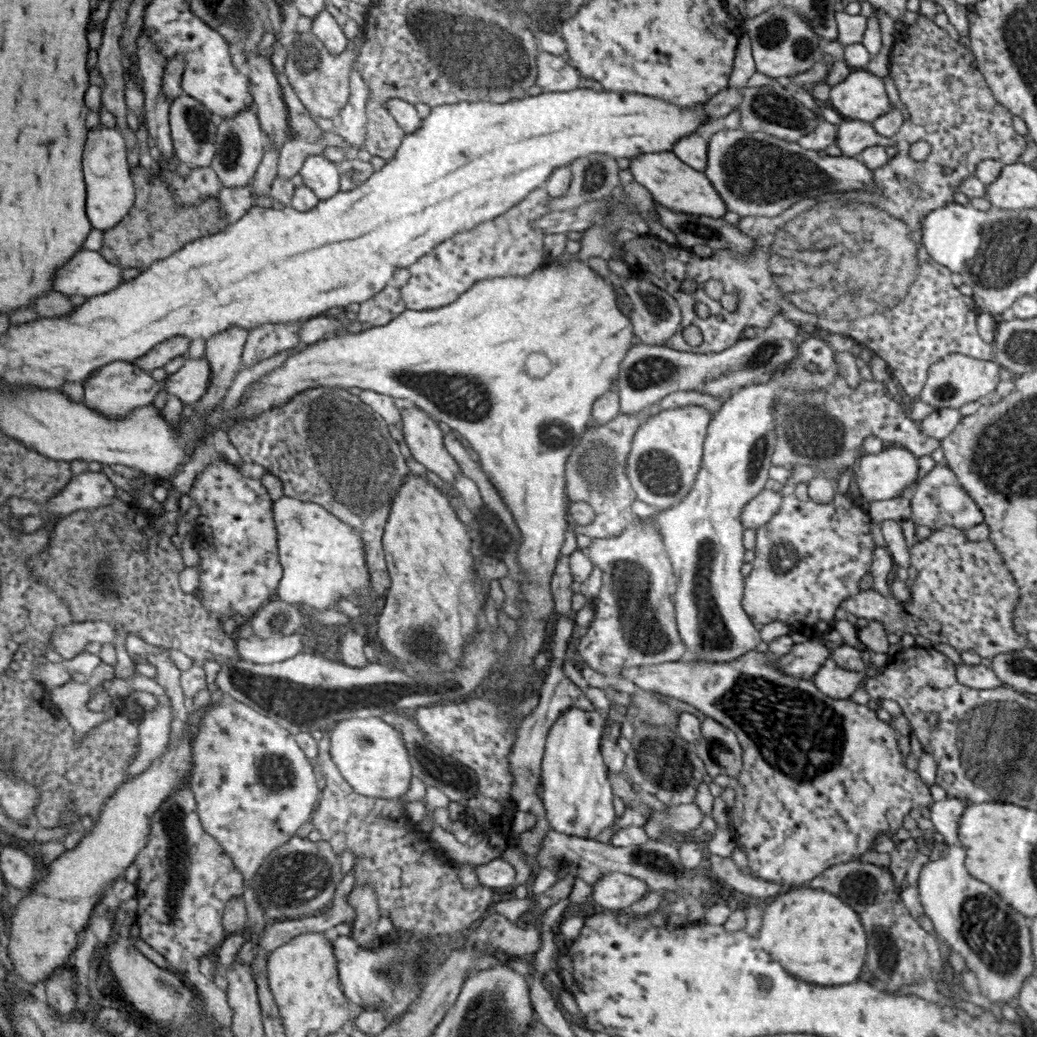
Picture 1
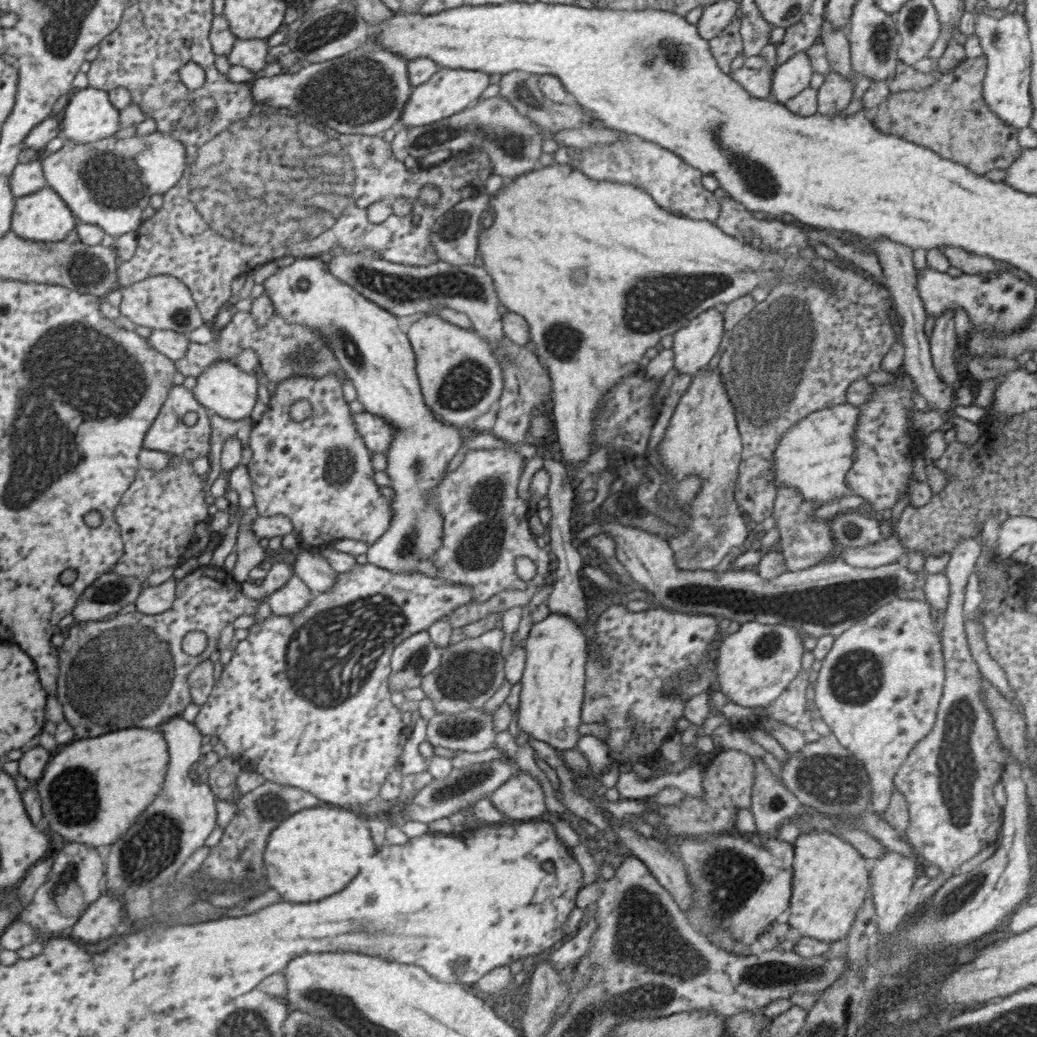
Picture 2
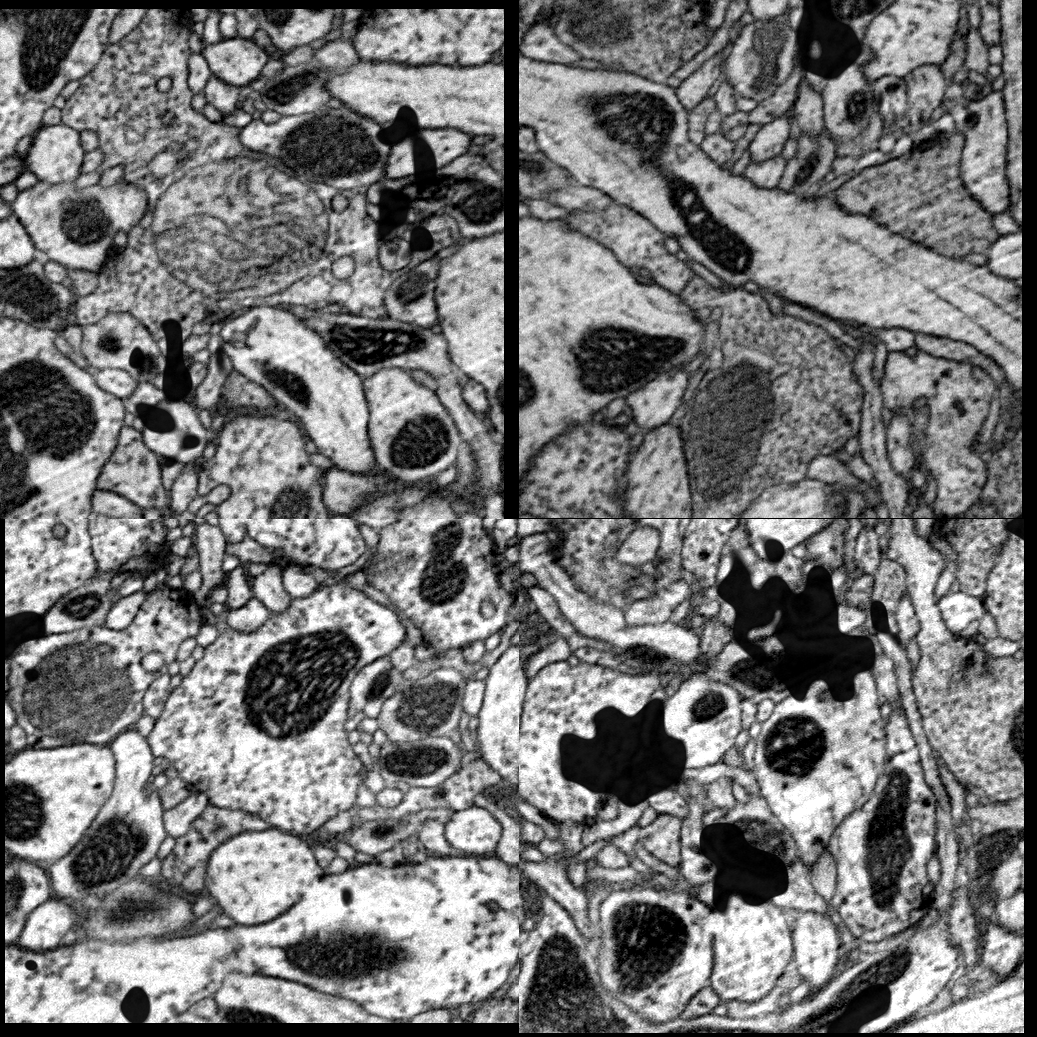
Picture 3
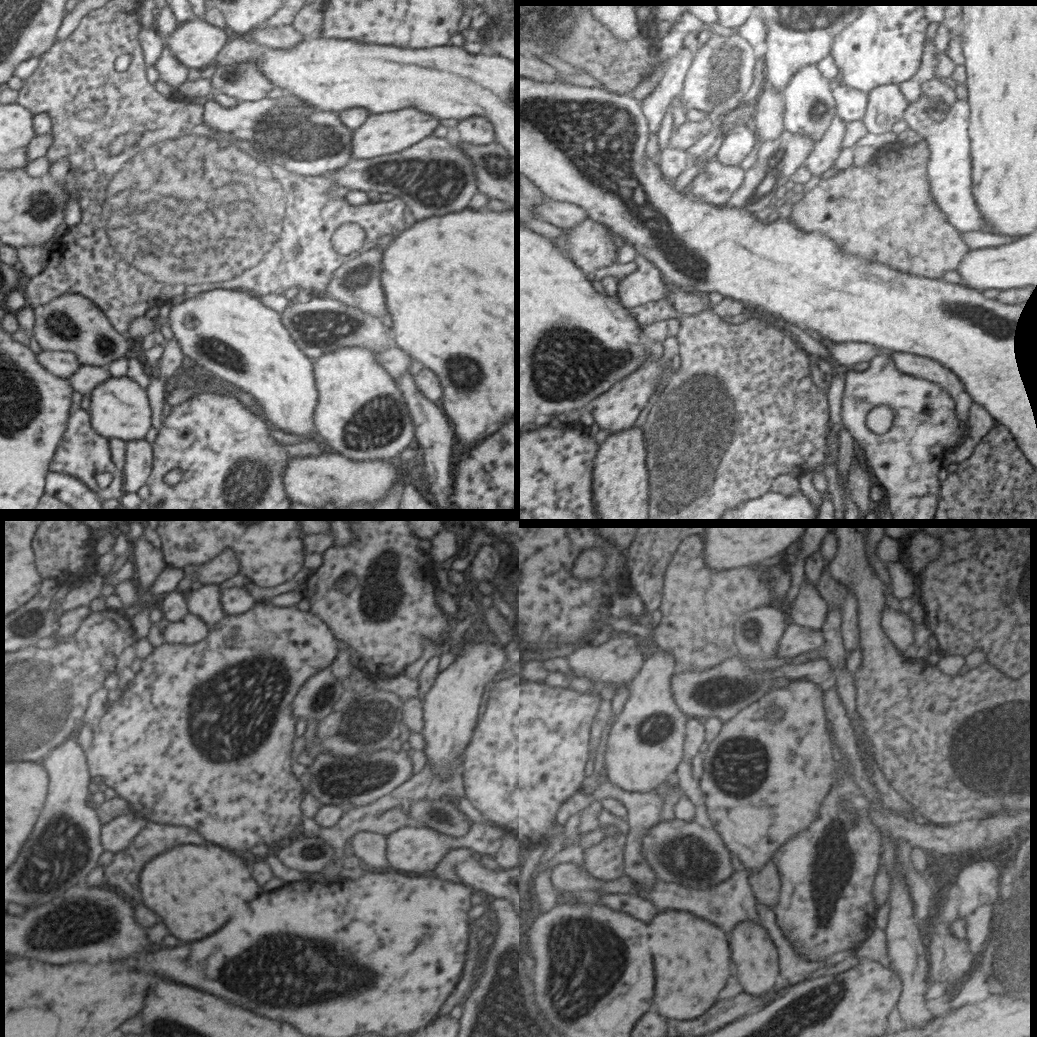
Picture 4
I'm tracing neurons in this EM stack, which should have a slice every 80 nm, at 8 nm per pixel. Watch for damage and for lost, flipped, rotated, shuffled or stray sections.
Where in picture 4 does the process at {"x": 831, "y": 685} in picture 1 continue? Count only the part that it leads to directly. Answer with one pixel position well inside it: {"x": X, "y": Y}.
{"x": 191, "y": 630}

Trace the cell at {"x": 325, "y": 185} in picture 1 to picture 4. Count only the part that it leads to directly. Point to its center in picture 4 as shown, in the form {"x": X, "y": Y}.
{"x": 736, "y": 143}

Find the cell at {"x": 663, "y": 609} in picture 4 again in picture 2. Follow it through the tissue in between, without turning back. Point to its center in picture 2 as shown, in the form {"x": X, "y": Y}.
{"x": 802, "y": 541}

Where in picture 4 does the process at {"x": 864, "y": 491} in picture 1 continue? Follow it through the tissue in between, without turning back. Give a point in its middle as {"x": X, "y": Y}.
{"x": 120, "y": 411}

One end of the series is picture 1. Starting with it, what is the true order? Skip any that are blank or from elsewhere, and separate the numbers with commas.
1, 2, 3, 4

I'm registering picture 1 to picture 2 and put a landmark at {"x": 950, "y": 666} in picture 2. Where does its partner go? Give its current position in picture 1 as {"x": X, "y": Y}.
{"x": 180, "y": 765}

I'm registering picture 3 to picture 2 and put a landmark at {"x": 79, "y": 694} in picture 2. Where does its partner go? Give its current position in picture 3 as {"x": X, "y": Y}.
{"x": 37, "y": 705}

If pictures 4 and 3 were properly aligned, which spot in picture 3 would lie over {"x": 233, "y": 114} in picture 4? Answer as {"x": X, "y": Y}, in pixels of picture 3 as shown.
{"x": 276, "y": 131}

